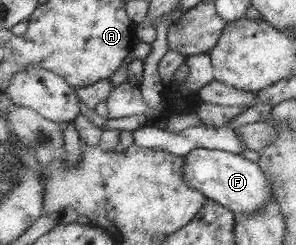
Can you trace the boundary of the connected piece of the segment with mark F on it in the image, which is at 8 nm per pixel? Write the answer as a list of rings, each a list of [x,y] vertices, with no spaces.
[[[195,148],[182,158],[184,182],[202,192],[205,199],[212,199],[228,208],[233,215],[241,212],[241,215],[250,216],[252,211],[260,210],[261,206],[274,199],[267,174],[260,170],[259,164],[246,160],[240,153]]]

